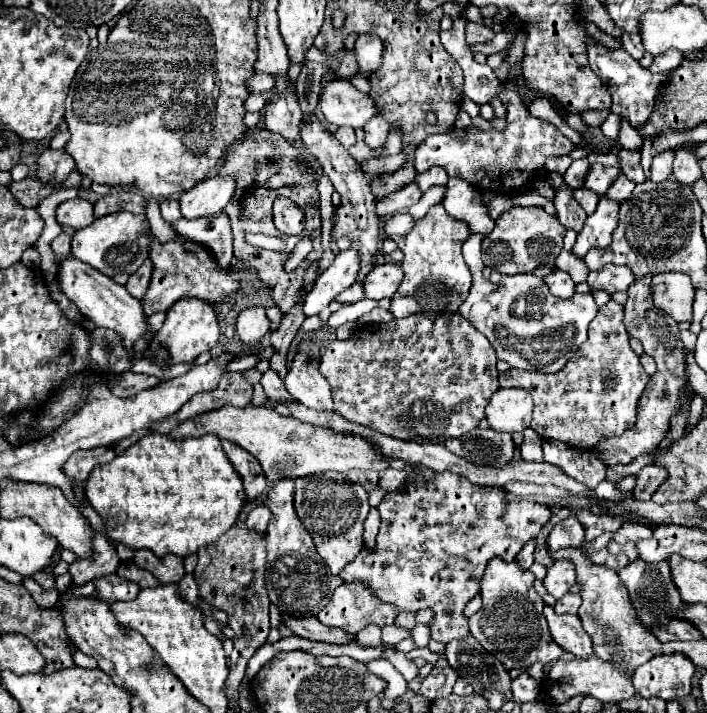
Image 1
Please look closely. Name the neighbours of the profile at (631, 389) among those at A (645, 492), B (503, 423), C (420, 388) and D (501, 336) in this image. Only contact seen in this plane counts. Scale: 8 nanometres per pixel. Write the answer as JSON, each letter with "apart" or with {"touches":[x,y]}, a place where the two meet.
{"A":"apart","B":{"touches":[530,396]},"C":{"touches":[498,381]},"D":{"touches":[567,360]}}

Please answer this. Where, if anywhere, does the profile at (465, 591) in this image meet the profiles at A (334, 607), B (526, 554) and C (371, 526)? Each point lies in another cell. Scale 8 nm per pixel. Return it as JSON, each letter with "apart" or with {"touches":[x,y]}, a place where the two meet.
{"A":{"touches":[374,592]},"B":{"touches":[522,548]},"C":{"touches":[378,530]}}

